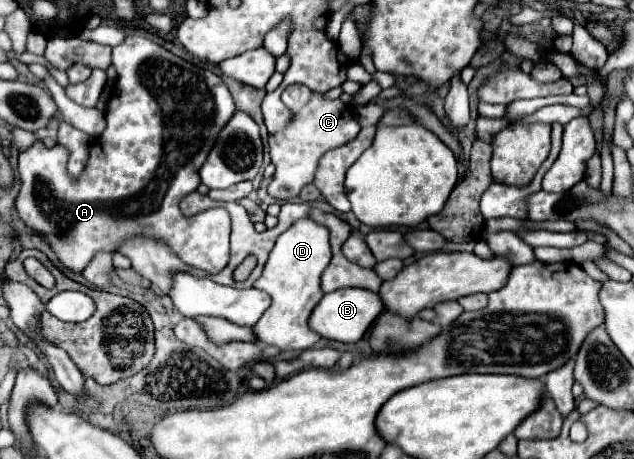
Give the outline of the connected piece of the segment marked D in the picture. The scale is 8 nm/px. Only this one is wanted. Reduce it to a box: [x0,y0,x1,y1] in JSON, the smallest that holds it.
[253,220,329,350]

